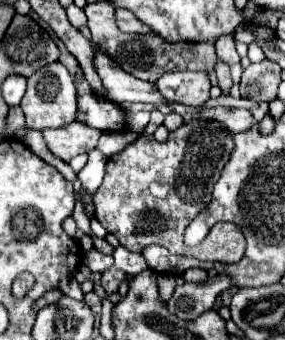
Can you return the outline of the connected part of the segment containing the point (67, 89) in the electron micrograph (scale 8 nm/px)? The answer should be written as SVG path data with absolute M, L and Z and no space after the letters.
M60 62L46 64L38 72L28 78L28 90L20 108L26 114L26 126L44 130L44 128L60 128L76 120L76 86L68 68Z

